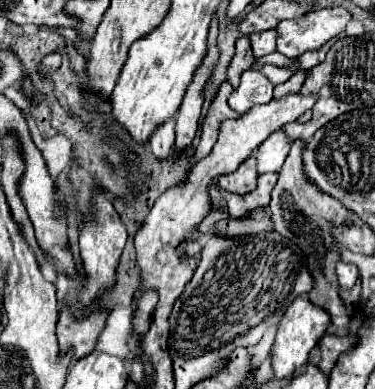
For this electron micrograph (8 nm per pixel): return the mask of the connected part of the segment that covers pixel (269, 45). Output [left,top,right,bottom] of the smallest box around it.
[249,30,277,60]

